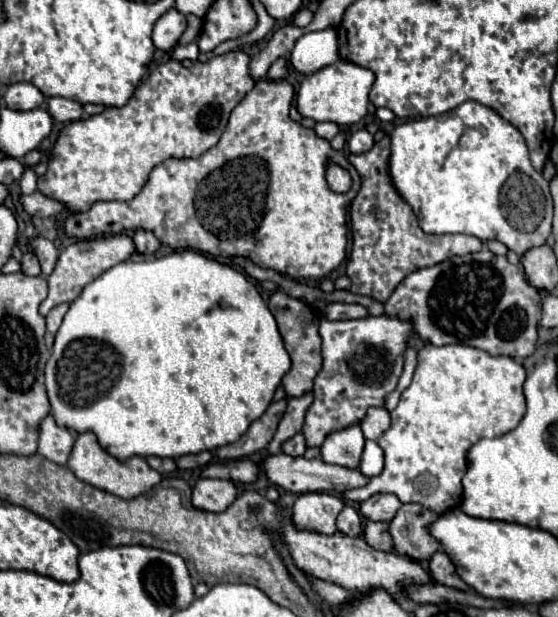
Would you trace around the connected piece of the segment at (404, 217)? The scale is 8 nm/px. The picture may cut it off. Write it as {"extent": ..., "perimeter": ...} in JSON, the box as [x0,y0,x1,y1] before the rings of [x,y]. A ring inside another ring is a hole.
{"extent":[346,136,484,302],"perimeter":[[[384,136],[380,142],[376,142],[374,148],[368,150],[366,154],[348,156],[350,164],[358,170],[358,174],[362,178],[362,186],[350,206],[354,244],[352,244],[348,262],[346,262],[346,274],[352,280],[352,288],[350,288],[352,292],[372,296],[380,302],[386,302],[390,298],[390,294],[394,292],[394,288],[414,270],[434,266],[452,256],[478,252],[484,246],[478,238],[466,236],[466,234],[442,234],[442,236],[426,234],[418,226],[418,220],[416,220],[412,208],[398,196],[398,192],[394,190],[394,186],[390,182],[388,156],[390,156],[388,136]],[[380,236],[384,238],[382,248],[376,248]],[[386,262],[390,262],[390,266]]]}

